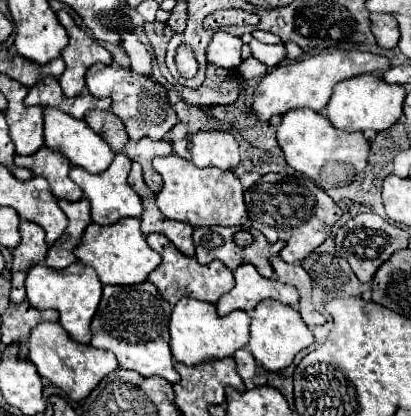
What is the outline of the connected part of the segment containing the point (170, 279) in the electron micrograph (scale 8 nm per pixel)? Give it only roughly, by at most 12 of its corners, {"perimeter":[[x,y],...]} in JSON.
{"perimeter":[[161,233],[147,243],[163,257],[149,281],[171,305],[193,295],[217,303],[233,273],[199,265]]}

